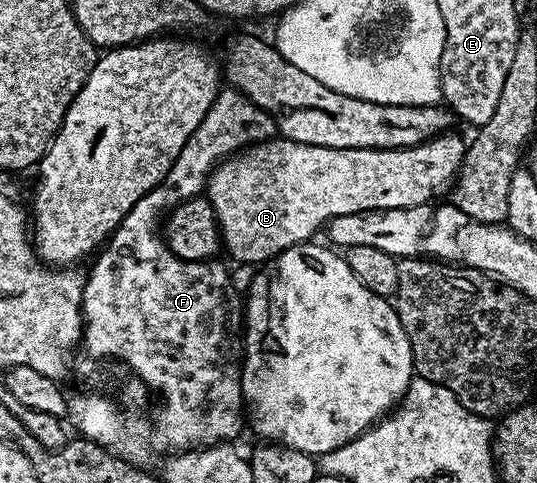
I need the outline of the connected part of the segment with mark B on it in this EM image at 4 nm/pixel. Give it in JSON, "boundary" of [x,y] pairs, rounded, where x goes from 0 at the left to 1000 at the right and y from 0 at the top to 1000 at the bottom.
{"boundary":[[[829,273],[814,286],[801,286],[795,294],[777,302],[760,302],[754,311],[691,311],[689,306],[600,306],[598,302],[579,302],[561,294],[544,294],[538,286],[516,282],[501,286],[497,294],[479,294],[460,306],[438,317],[430,327],[417,329],[400,352],[395,354],[387,383],[384,387],[384,408],[393,418],[402,453],[410,466],[410,489],[413,509],[419,520],[439,532],[438,540],[447,547],[497,547],[507,536],[516,534],[525,520],[542,509],[551,509],[557,501],[572,501],[587,495],[588,474],[609,470],[618,453],[676,435],[732,435],[750,427],[777,427],[788,418],[804,418],[804,402],[819,402],[834,383],[844,383],[845,371],[858,358],[860,337],[868,327],[868,294],[849,280],[849,273]]]}

